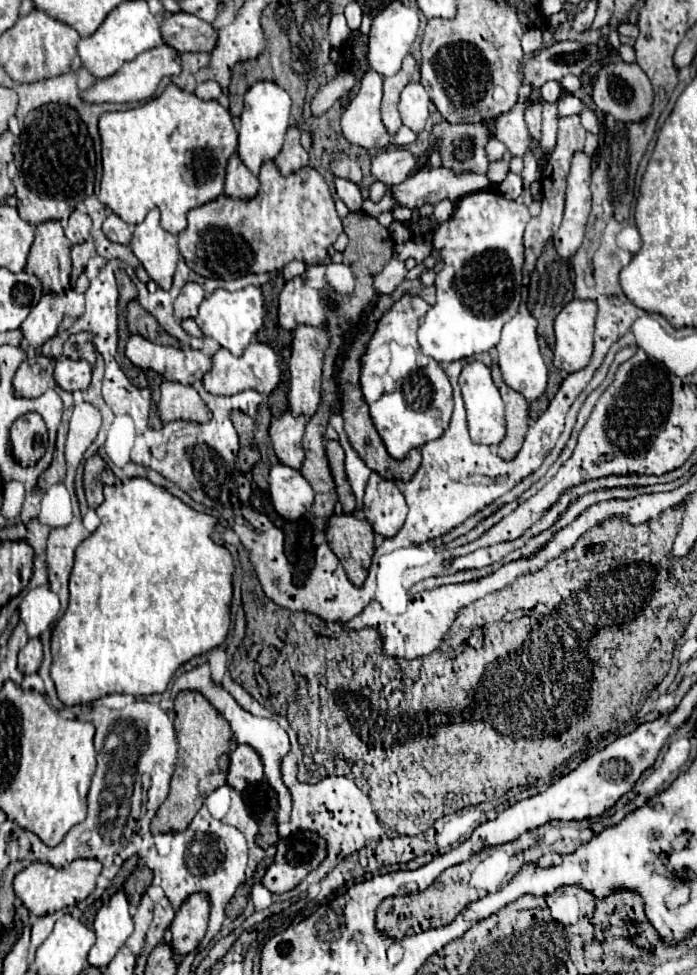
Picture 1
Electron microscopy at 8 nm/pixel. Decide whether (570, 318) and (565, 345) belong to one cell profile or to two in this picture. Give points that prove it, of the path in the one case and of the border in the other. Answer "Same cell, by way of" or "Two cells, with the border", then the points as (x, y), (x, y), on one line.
Same cell, by way of (564, 344)

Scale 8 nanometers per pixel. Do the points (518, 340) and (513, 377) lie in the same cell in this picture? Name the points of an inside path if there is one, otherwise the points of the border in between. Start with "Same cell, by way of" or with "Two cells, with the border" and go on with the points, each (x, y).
Same cell, by way of (515, 356)

